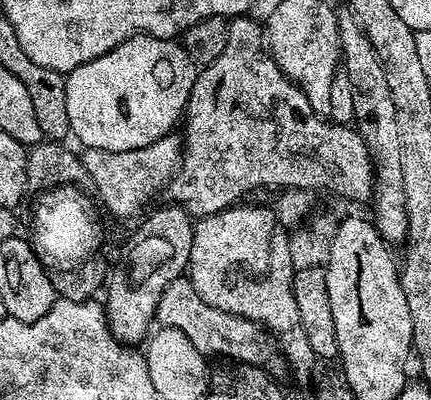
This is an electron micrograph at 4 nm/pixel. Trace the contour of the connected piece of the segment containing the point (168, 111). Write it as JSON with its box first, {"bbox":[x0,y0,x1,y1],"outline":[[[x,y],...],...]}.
{"bbox":[66,36,197,150],"outline":[[[131,36],[114,50],[78,66],[67,73],[66,114],[70,117],[70,133],[81,140],[84,148],[98,150],[138,150],[150,146],[158,138],[169,135],[181,123],[188,107],[190,90],[196,81],[197,65],[188,57],[183,43],[163,36]]]}

